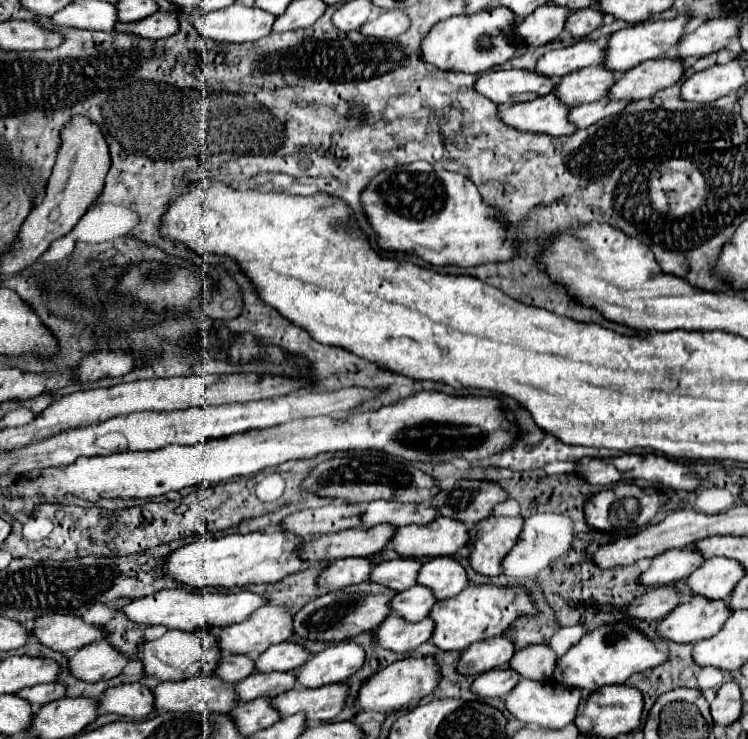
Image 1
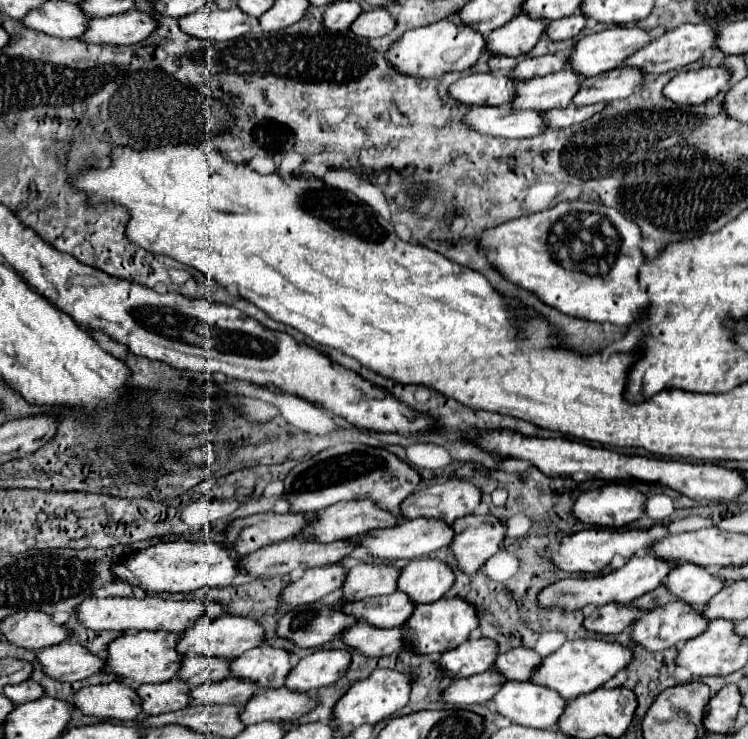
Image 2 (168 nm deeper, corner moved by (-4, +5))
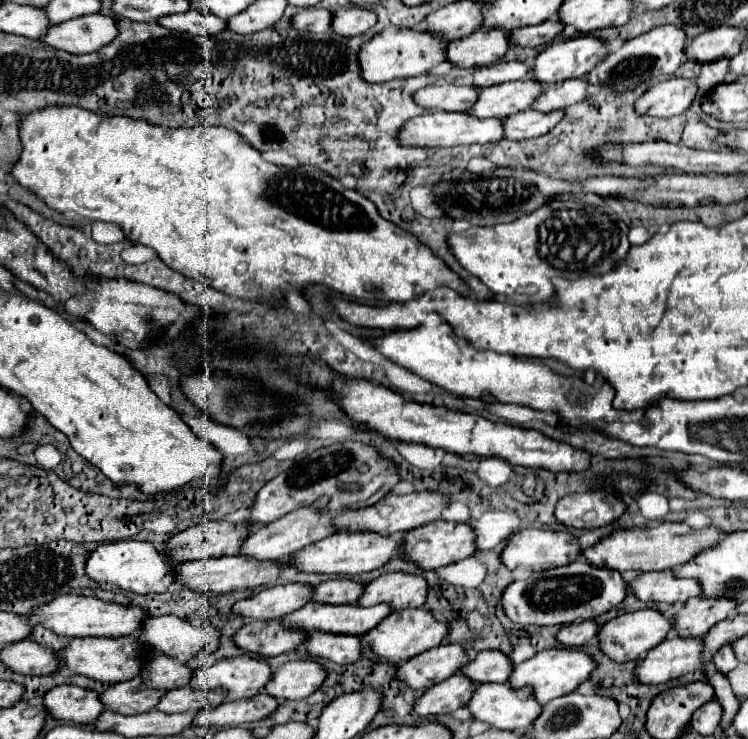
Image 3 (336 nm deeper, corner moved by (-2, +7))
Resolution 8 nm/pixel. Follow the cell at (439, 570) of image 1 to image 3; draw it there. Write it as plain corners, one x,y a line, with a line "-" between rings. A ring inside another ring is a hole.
383,573
365,587
365,593
357,603
369,607
389,601
393,609
399,611
405,607
421,607
427,599
427,593
427,579
419,573

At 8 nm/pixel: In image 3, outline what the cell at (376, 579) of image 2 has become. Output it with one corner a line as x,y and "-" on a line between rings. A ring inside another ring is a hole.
335,577
325,583
319,583
313,591
313,601
323,603
357,603
357,599
363,595
365,585
355,579

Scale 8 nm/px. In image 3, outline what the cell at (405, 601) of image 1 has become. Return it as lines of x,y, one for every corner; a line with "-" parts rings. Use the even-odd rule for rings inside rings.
311,601
301,611
293,615
285,615
283,621
287,627
299,627
305,631
333,631
333,633
347,633
347,635
365,635
373,627
377,627
393,607
389,603
379,603
373,607
361,605
331,605

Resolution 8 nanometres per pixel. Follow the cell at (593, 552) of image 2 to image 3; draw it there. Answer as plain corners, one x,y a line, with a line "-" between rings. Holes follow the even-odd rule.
525,529
513,535
503,549
503,563
509,569
525,569
525,571
547,571
553,567
563,567
577,561
583,555
583,547
573,543
573,535
567,531
545,531
545,529

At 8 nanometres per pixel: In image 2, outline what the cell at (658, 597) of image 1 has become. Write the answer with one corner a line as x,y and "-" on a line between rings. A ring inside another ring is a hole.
609,603
605,607
595,607
587,611
587,617
583,621
583,627
593,633
601,635
615,635
627,629
639,615
639,609
619,605
619,603

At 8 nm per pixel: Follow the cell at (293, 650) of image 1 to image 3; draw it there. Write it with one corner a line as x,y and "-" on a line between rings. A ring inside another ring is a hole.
241,655
221,659
207,669
197,669
191,687
201,691
213,691
215,687
223,687
227,693
227,701
233,701
241,697
253,697
265,691
265,685
271,679
273,671
265,659

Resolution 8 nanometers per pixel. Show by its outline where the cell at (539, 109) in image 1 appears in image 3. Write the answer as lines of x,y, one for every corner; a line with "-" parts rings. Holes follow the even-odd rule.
429,111
425,115
419,115
405,123
405,127
399,133
399,139
405,145
419,145
419,147
451,147
451,145
471,145
471,143
495,143
505,137
503,121
493,119
479,119
475,115
463,113
451,113
451,111

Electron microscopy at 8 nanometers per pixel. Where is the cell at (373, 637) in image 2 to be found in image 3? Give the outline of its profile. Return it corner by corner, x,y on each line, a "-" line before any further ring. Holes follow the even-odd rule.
313,631
313,635
309,635
305,645
311,657
331,659
341,665
355,663
361,659
361,637
357,635

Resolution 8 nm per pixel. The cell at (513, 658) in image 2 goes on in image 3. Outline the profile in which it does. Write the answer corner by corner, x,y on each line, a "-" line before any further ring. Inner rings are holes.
481,651
473,661
465,665
465,671
461,673
477,683
507,683
509,675
513,673
513,667
515,663
509,659
509,655
501,651

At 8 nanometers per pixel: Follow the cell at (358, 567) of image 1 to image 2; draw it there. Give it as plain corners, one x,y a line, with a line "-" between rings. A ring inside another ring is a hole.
327,565
307,569
299,581
291,581
279,595
279,599
291,607
315,603
321,597
329,595
331,591
343,585
347,571
341,565

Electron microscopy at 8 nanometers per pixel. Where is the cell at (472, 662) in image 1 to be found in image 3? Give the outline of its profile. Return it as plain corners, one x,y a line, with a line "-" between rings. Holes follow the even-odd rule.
441,643
405,663
399,665
397,677
405,679
411,687
425,687
425,679
441,683
451,675
457,675
469,663
465,649
459,643

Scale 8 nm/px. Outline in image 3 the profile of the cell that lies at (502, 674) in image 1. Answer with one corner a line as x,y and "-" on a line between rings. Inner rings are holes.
453,675
433,687
429,687
423,697
415,703
415,713
421,717
453,713
459,707
465,707
473,697
475,683
465,675

